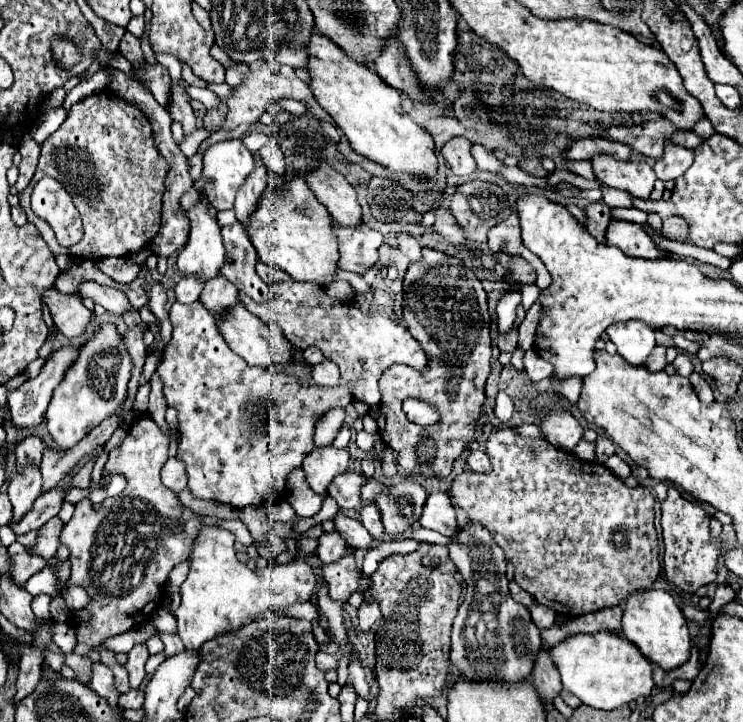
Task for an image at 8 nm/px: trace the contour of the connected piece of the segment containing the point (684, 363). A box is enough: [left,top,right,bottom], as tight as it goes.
[673,352,693,376]

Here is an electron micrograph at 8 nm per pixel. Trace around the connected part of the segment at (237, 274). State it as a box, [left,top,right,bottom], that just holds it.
[221,222,271,304]

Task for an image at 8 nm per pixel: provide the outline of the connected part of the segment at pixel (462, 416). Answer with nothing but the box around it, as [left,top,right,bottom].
[379,248,491,478]

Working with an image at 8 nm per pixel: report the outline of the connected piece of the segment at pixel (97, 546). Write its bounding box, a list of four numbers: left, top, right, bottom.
[57,416,203,654]

